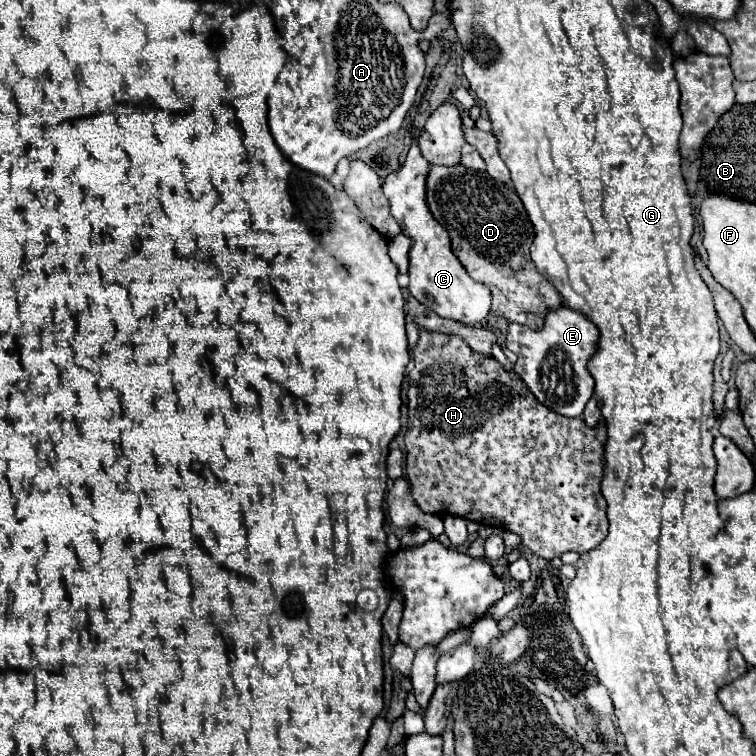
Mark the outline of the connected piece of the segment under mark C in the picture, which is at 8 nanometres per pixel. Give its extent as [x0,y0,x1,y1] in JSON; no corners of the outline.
[382,143,490,326]

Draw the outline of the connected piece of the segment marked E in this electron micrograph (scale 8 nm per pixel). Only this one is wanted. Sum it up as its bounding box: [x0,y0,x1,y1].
[506,306,598,418]

